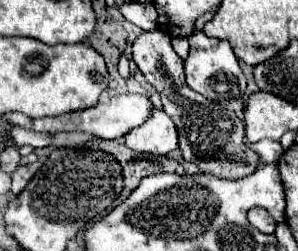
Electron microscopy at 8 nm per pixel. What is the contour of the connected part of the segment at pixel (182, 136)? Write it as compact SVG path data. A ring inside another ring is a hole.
M161 30L141 32L141 36L133 42L133 62L143 72L147 82L155 86L155 90L161 94L163 110L175 122L179 134L179 148L185 160L195 162L203 172L211 172L217 178L235 180L255 172L255 168L259 166L259 156L243 144L245 124L237 118L233 110L223 110L223 106L207 102L207 98L187 86L183 74L183 60L171 48L171 38L167 34L163 34ZM231 154L237 154L247 160L241 160L241 166L239 162L225 160Z

